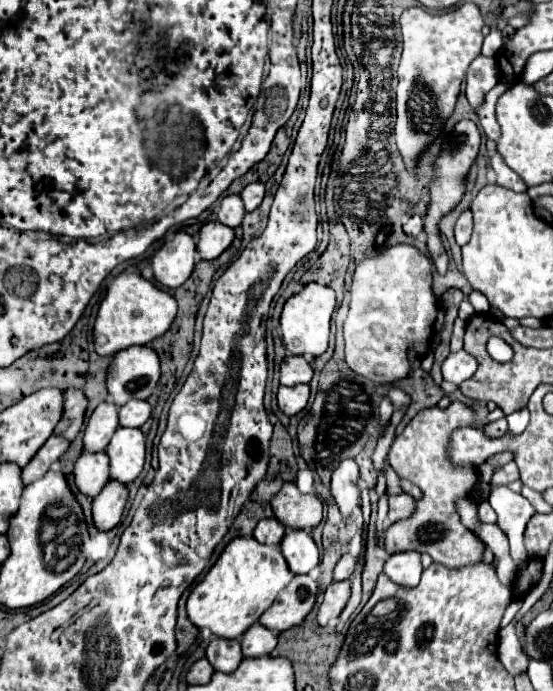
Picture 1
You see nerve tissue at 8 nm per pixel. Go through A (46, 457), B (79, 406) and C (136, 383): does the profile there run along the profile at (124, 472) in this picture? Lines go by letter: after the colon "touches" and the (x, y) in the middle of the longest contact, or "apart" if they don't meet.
A: apart
B: apart
C: apart

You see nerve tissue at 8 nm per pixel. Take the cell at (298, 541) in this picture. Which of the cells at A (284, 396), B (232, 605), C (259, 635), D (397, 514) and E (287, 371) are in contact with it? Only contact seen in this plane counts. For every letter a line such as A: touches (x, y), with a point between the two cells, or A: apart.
A: apart
B: touches (285, 560)
C: apart
D: apart
E: apart

